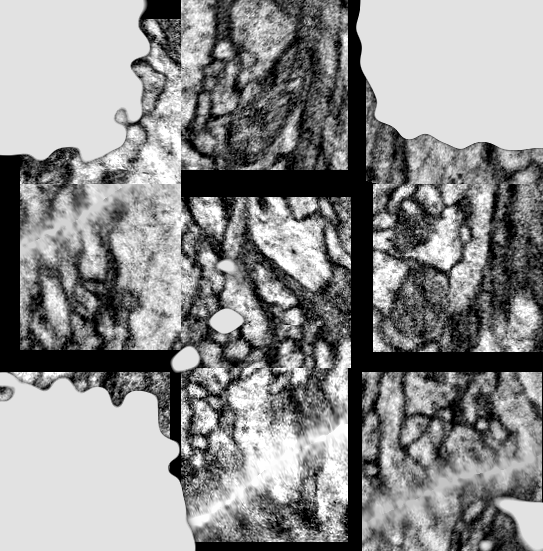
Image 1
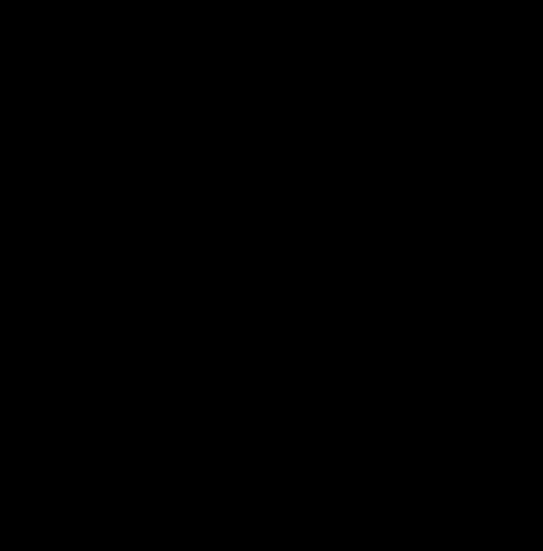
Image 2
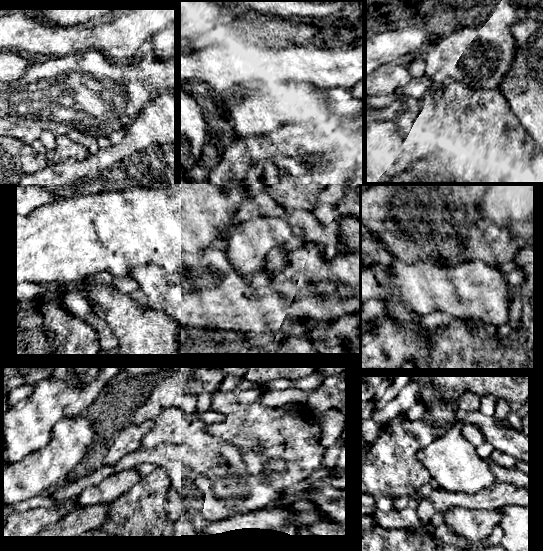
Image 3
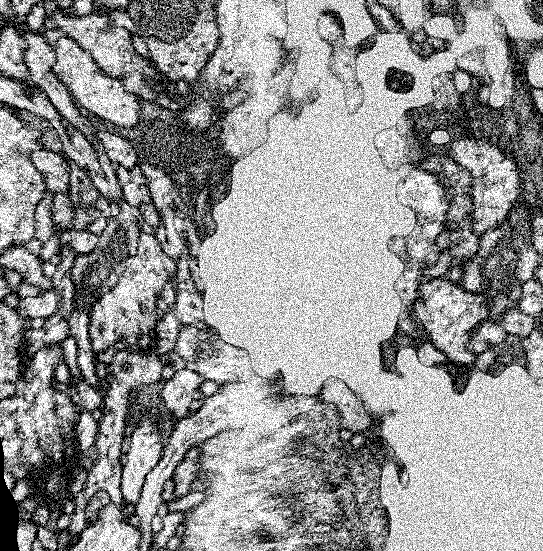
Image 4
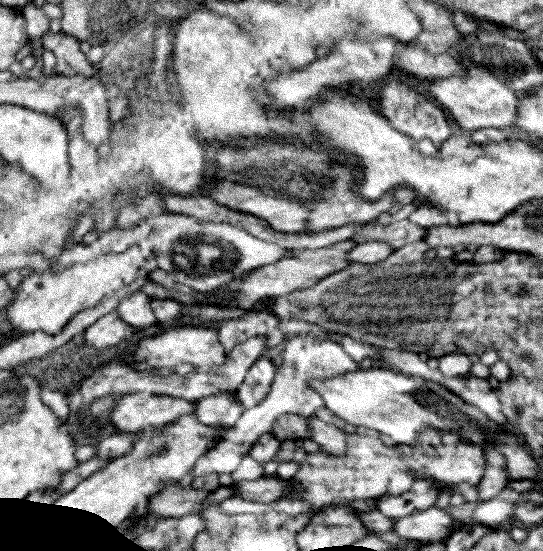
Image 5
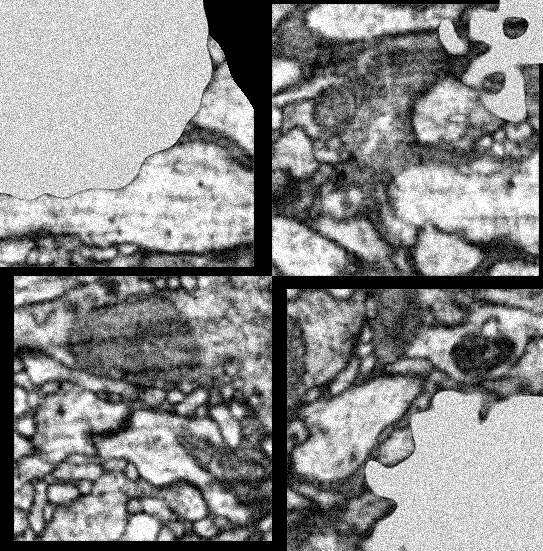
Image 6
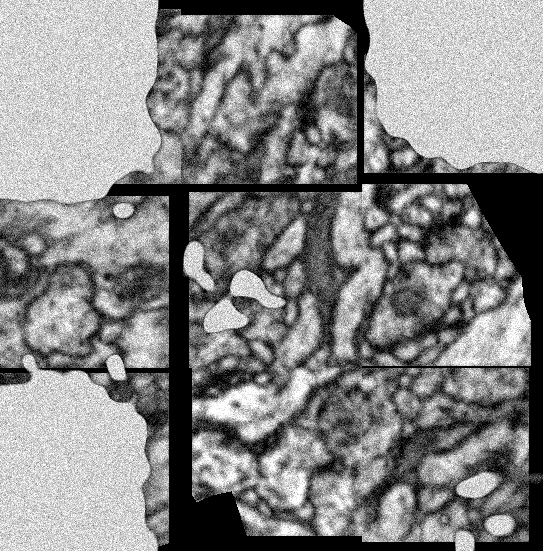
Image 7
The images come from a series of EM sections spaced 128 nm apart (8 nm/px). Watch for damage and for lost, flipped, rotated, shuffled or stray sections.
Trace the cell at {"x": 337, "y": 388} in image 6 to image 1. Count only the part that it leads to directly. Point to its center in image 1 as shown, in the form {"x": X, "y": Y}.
{"x": 331, "y": 215}

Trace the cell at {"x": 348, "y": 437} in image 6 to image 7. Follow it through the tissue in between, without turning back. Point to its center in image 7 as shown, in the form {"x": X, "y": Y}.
{"x": 360, "y": 212}

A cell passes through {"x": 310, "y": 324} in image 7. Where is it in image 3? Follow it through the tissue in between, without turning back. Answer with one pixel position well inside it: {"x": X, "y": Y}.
{"x": 184, "y": 377}

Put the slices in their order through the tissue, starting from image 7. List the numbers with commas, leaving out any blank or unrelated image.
7, 3, 4, 1, 6, 5

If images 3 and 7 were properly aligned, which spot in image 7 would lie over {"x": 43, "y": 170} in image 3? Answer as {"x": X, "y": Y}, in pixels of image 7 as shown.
{"x": 317, "y": 123}

